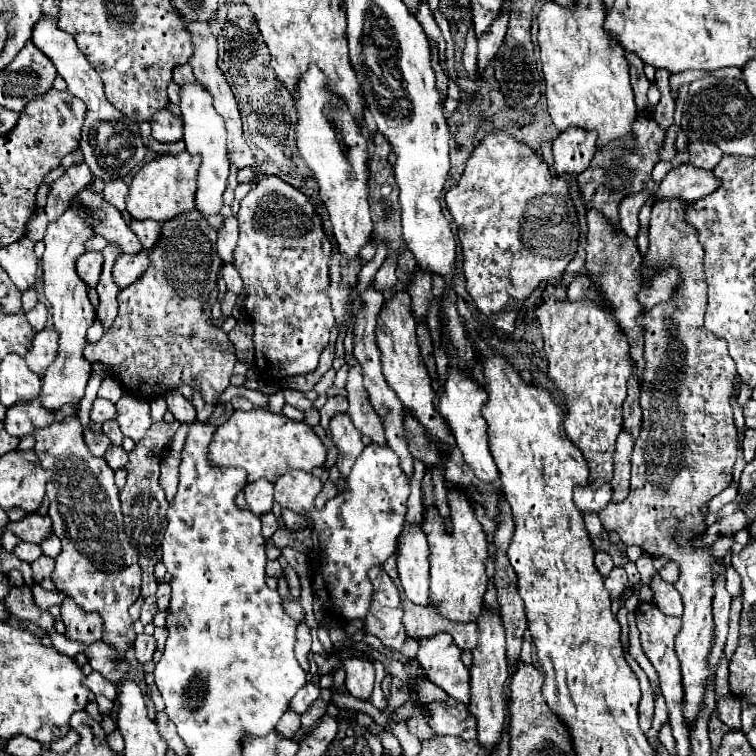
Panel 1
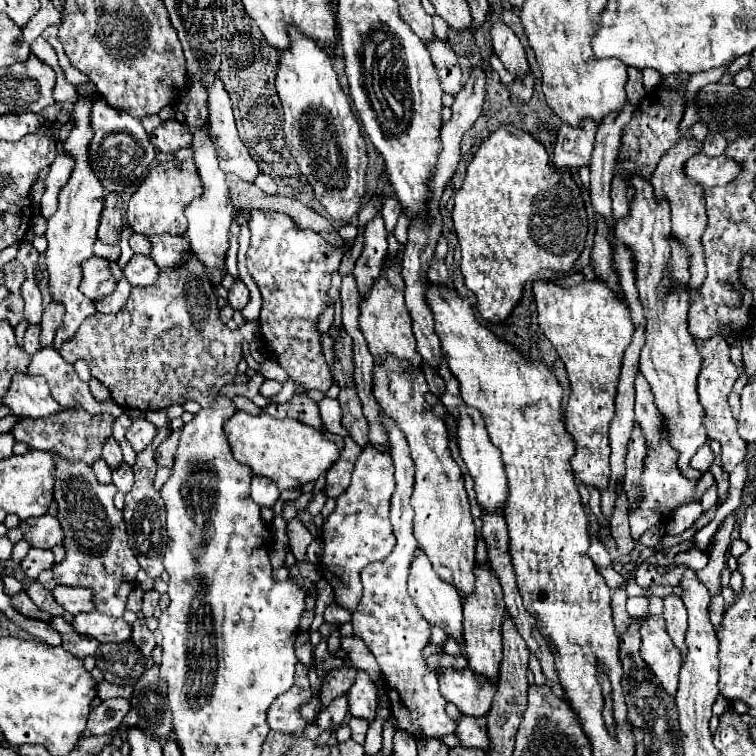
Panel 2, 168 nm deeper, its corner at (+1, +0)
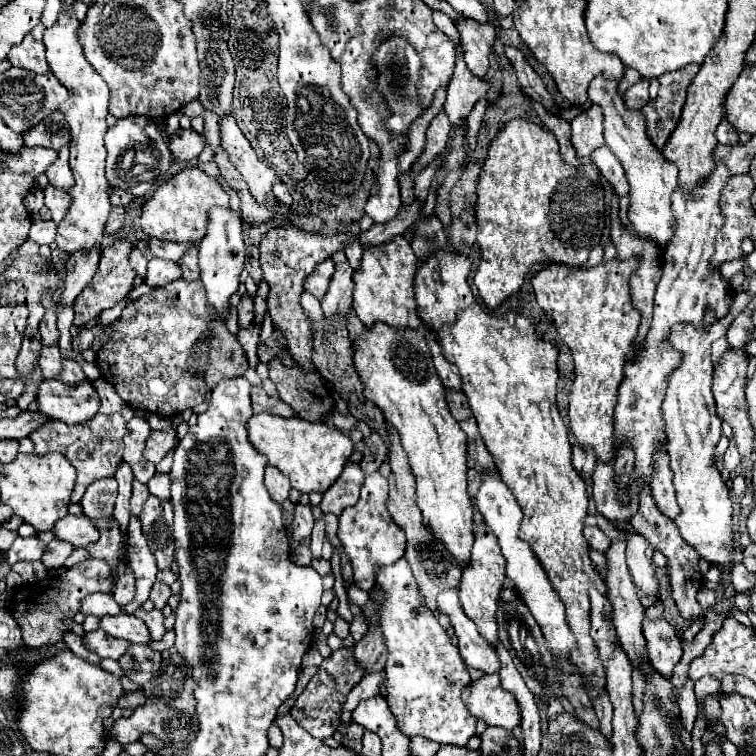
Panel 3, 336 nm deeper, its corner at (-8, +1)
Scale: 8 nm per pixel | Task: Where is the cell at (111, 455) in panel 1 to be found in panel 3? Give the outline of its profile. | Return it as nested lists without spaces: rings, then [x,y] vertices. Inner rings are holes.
[[[133,480],[133,496],[131,496],[131,512],[133,512],[135,516],[139,516],[139,514],[141,514],[141,508],[143,508],[143,504],[145,504],[147,496],[149,496],[149,488],[147,488],[147,484],[141,484],[139,480]]]

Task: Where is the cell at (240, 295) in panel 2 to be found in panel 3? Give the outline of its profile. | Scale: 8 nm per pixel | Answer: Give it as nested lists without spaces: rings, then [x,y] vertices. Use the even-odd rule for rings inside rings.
[[[241,294],[241,300],[237,304],[237,314],[239,314],[239,326],[249,328],[253,324],[253,298],[251,294]]]

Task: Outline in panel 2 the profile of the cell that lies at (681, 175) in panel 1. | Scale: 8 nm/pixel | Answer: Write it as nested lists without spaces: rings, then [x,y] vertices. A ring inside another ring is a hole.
[[[696,153],[688,159],[684,171],[692,181],[700,183],[702,187],[716,187],[734,181],[736,175],[740,173],[740,163],[732,161],[726,155],[708,157],[704,153]]]

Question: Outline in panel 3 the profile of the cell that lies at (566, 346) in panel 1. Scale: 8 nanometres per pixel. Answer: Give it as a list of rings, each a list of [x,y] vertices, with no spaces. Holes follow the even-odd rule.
[[[605,262],[587,270],[569,270],[563,264],[551,264],[533,276],[537,304],[551,316],[561,340],[571,348],[575,362],[575,382],[569,394],[569,420],[577,446],[593,448],[601,462],[611,462],[615,456],[615,404],[619,384],[623,382],[627,354],[637,336],[639,312],[629,300],[629,272],[633,264]]]

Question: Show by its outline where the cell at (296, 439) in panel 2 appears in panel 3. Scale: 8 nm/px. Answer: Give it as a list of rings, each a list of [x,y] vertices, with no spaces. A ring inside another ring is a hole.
[[[255,414],[247,422],[249,442],[259,454],[267,456],[267,462],[281,470],[291,480],[297,492],[325,492],[341,474],[349,456],[353,454],[353,442],[347,434],[333,430],[325,424],[307,422],[297,416],[281,418],[273,414]]]

